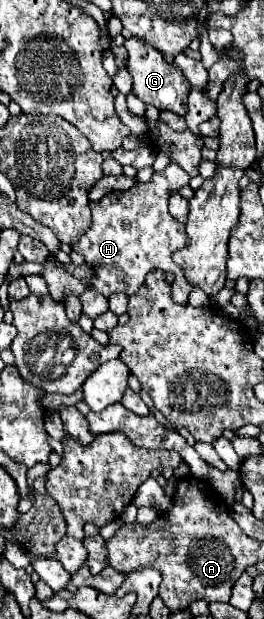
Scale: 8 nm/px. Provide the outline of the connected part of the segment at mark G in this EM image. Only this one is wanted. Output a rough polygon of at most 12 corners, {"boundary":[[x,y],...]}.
{"boundary":[[136,37],[124,43],[132,93],[146,105],[188,113],[190,83]]}

